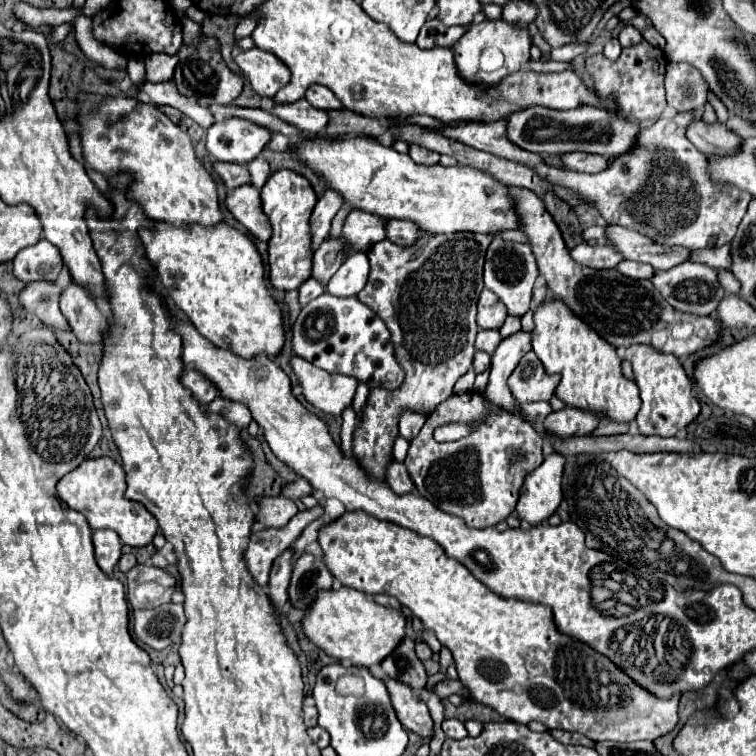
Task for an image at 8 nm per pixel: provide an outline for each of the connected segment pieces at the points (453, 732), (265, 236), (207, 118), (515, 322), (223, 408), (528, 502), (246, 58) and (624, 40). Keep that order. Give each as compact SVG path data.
M446 719L446 721L442 723L442 729L444 729L446 737L450 737L450 739L462 739L462 737L468 735L464 723L458 721L458 719Z
M242 185L226 195L226 209L234 215L238 223L242 223L256 239L268 241L270 239L270 223L264 217L260 205L258 189L250 185Z
M192 107L192 109L188 111L188 115L190 115L196 123L200 123L202 127L210 127L210 125L214 123L214 117L212 117L212 113L210 113L206 107Z
M508 315L506 321L504 321L504 325L502 325L502 329L500 329L500 335L502 335L502 337L508 337L508 335L516 333L520 327L522 327L522 325L520 325L520 317L516 319L516 317Z
M216 397L208 409L208 413L218 413L222 415L226 421L230 421L234 427L238 429L246 429L248 423L252 421L250 417L250 411L246 409L244 403L234 403L234 401L228 401L228 399L222 399L222 397Z
M552 453L536 471L526 477L516 505L520 521L540 525L558 509L562 501L564 463L564 455Z
M254 47L248 51L240 51L234 61L250 79L252 89L260 97L274 97L278 89L282 89L290 81L288 67L274 53Z
M624 23L616 39L618 39L618 43L620 43L622 47L630 47L630 45L634 45L634 43L640 43L640 41L642 41L642 33L640 33L634 25Z

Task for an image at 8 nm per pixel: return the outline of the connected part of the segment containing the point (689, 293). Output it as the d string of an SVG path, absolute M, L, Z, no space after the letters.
M680 263L668 271L656 271L652 277L654 287L664 295L664 299L682 313L694 313L694 315L710 315L714 313L714 309L718 307L722 295L726 293L722 289L722 285L716 279L716 271L708 265L700 265L700 263Z

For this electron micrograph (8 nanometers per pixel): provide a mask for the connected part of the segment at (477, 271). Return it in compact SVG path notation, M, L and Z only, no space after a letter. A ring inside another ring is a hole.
M420 229L420 237L412 247L400 247L384 239L368 251L370 277L366 287L358 293L358 299L388 327L394 357L406 373L398 391L386 391L384 387L370 391L354 429L352 455L372 479L384 481L386 469L394 461L392 447L398 437L398 419L402 411L432 413L436 405L452 395L456 381L472 369L474 339L478 333L476 305L484 289L482 269L492 239L494 235L444 235ZM446 289L460 289L458 307L454 305L454 297L444 297Z

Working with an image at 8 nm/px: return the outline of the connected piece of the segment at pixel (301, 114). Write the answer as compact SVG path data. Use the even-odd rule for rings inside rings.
M298 99L294 103L274 103L268 109L268 113L280 117L282 121L286 121L306 133L324 131L326 123L328 123L326 113L320 109L314 109L310 103L306 103L306 99Z

